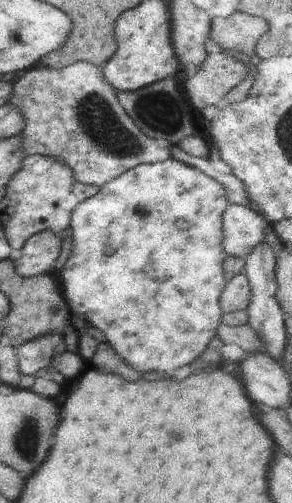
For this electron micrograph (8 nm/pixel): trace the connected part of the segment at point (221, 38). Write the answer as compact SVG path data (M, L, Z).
M227 16L225 20L211 20L210 42L221 44L225 50L231 52L239 52L244 59L253 60L254 56L249 56L255 50L257 40L267 32L269 25L267 21L261 20L259 17L251 16Z

